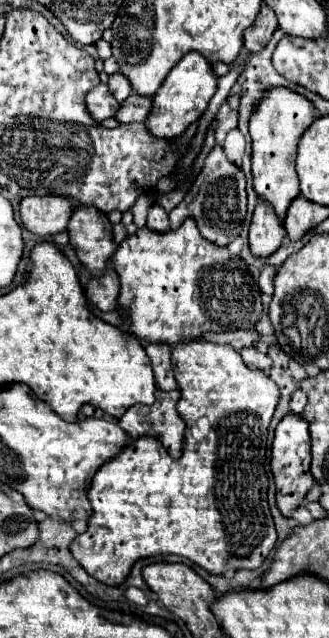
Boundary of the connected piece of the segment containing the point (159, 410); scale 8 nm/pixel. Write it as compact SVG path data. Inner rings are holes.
M167 391L163 393L167 399L155 401L151 407L133 405L123 417L111 419L117 425L121 425L131 439L139 437L155 437L163 443L163 447L169 451L171 457L181 457L183 453L183 439L185 439L185 421L177 415L175 405L179 401L179 391Z

